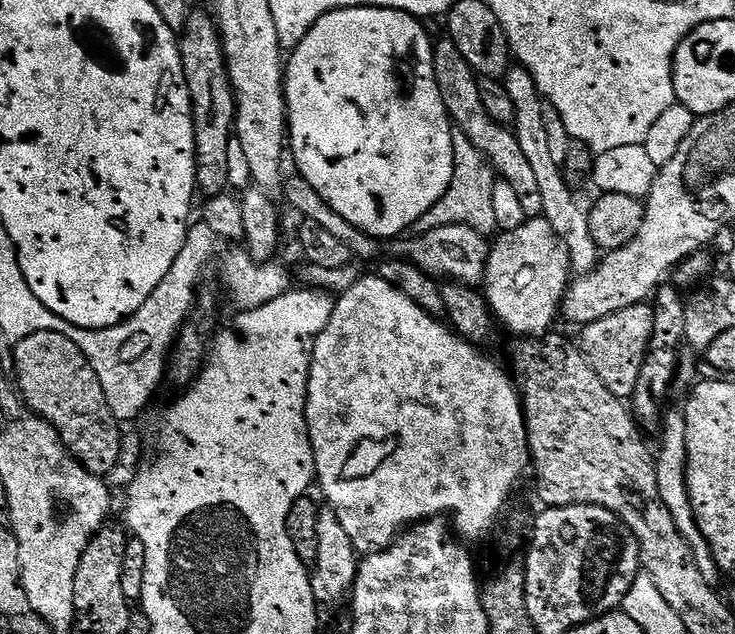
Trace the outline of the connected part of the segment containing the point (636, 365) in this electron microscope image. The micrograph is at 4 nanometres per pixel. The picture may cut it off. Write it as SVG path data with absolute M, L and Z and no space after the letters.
M647 303L635 304L626 310L618 310L618 314L610 314L598 322L583 325L581 332L584 333L578 339L579 347L610 394L628 398L635 390L647 343L650 342L652 314L653 309Z

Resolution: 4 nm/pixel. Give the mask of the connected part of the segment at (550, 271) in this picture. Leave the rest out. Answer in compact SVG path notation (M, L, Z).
M528 218L517 229L501 231L491 241L482 292L499 323L501 320L517 332L517 337L539 338L551 329L552 319L561 311L571 272L568 251L554 234L554 226L543 218Z

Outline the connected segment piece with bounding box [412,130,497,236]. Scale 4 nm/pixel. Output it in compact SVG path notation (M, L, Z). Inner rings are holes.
M453 131L454 142L454 176L446 194L442 196L426 212L422 214L418 222L413 224L412 230L415 235L424 235L430 230L448 227L450 225L462 225L474 229L483 236L493 235L497 231L497 222L492 207L492 192L496 181L495 171L478 151L475 143L462 131Z

